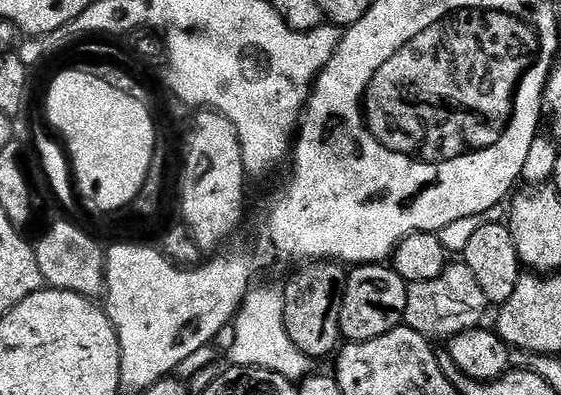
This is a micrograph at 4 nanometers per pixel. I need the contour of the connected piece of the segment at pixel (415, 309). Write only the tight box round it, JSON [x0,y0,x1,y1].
[403,261,490,341]

